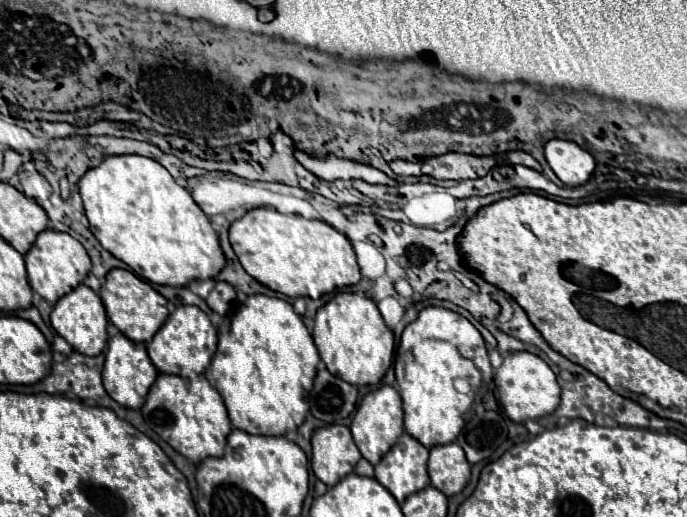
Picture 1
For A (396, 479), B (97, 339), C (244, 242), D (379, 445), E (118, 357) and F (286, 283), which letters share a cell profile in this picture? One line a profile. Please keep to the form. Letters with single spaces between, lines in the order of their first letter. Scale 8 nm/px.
A
B
C F
D
E

